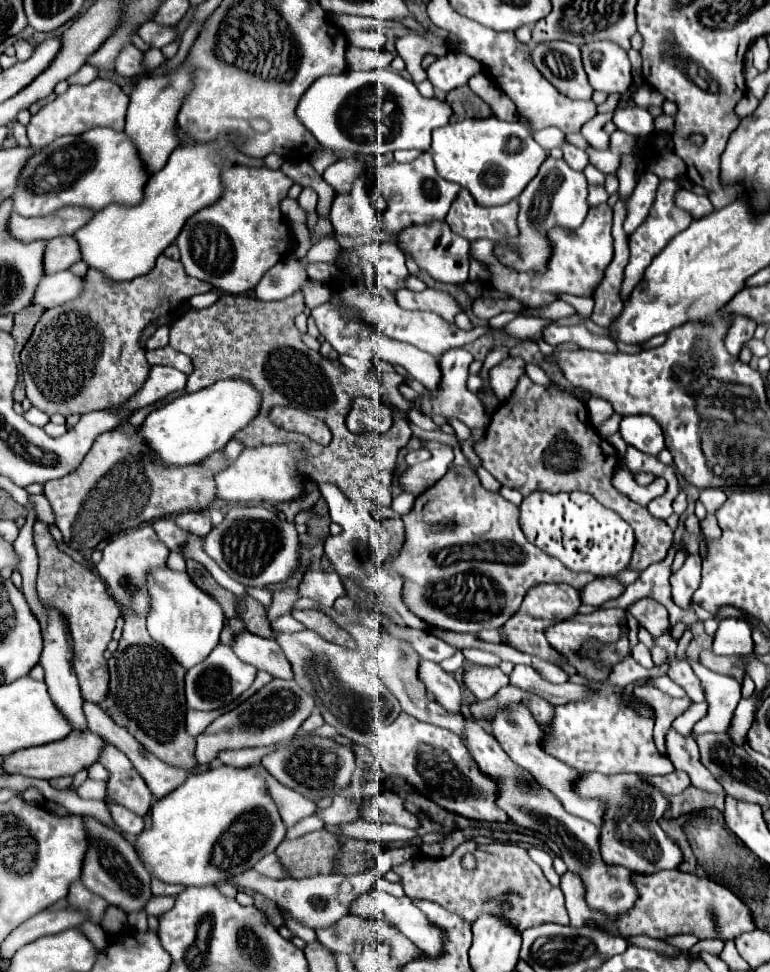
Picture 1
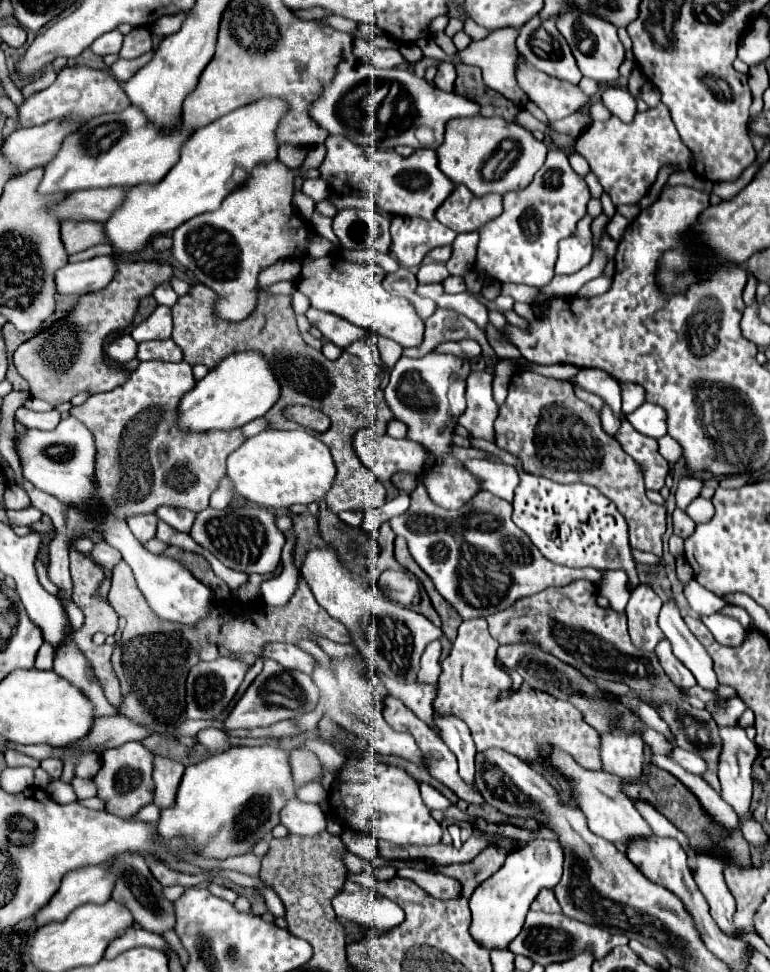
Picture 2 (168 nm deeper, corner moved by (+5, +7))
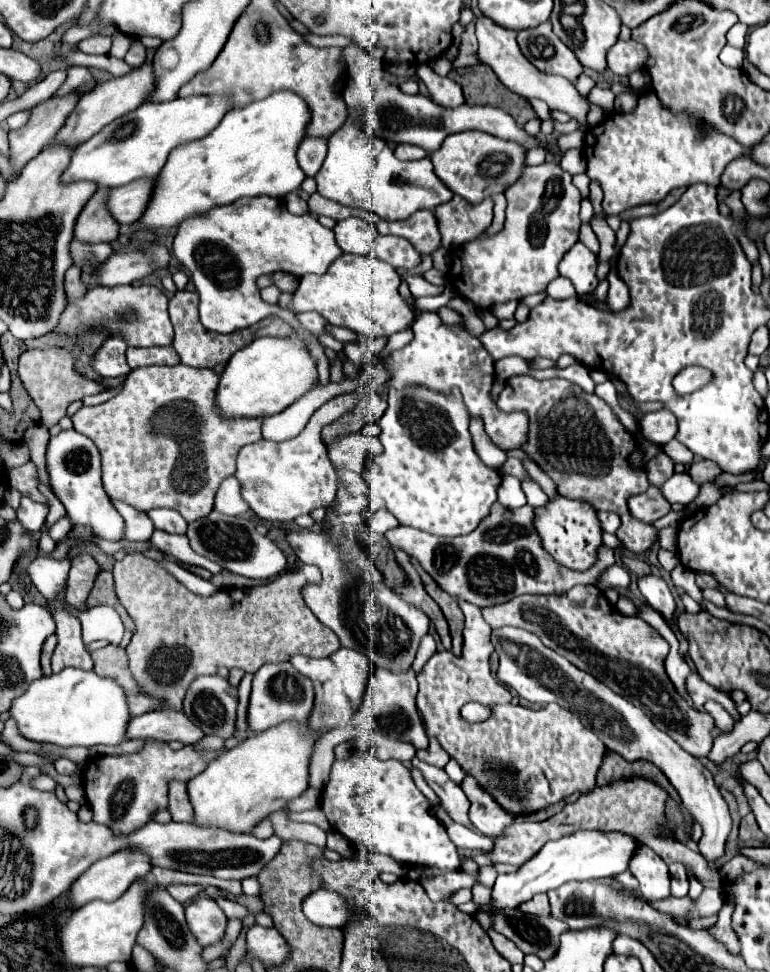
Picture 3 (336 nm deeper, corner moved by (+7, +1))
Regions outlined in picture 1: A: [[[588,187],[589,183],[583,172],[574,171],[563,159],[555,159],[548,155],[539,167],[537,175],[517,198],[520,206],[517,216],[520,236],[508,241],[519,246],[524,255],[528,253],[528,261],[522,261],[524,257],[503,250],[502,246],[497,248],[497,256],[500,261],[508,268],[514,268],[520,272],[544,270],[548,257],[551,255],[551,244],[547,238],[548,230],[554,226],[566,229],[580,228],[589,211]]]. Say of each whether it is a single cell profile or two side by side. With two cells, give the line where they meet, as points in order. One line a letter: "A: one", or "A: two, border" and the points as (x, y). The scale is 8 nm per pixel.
A: one

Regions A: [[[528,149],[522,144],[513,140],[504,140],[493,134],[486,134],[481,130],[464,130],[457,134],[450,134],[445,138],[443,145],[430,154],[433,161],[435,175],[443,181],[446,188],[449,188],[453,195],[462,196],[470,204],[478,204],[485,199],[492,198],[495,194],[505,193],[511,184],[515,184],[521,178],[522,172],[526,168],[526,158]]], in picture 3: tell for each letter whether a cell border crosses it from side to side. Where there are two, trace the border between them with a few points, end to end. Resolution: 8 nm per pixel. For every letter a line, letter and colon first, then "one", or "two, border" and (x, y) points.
A: one

